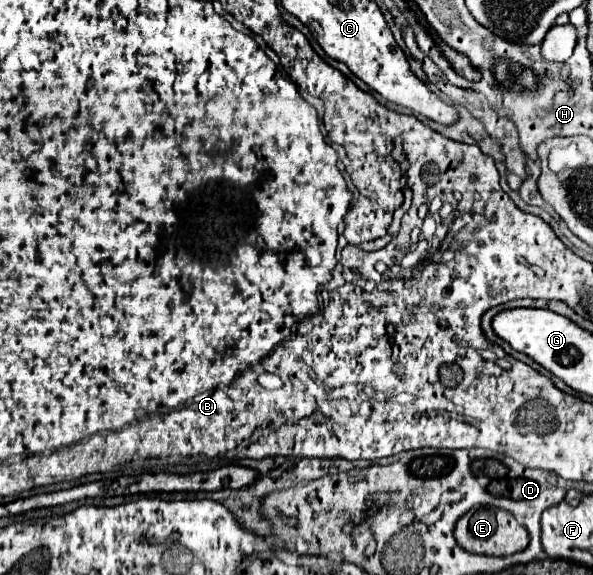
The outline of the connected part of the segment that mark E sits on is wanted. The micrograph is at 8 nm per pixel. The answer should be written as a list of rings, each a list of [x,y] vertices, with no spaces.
[[[479,506],[479,508],[471,508],[457,520],[455,540],[461,548],[465,548],[467,552],[473,552],[473,554],[507,556],[507,554],[515,554],[515,552],[523,550],[529,544],[529,534],[523,526],[519,526],[515,516],[509,514],[507,510],[493,508],[493,506]]]

